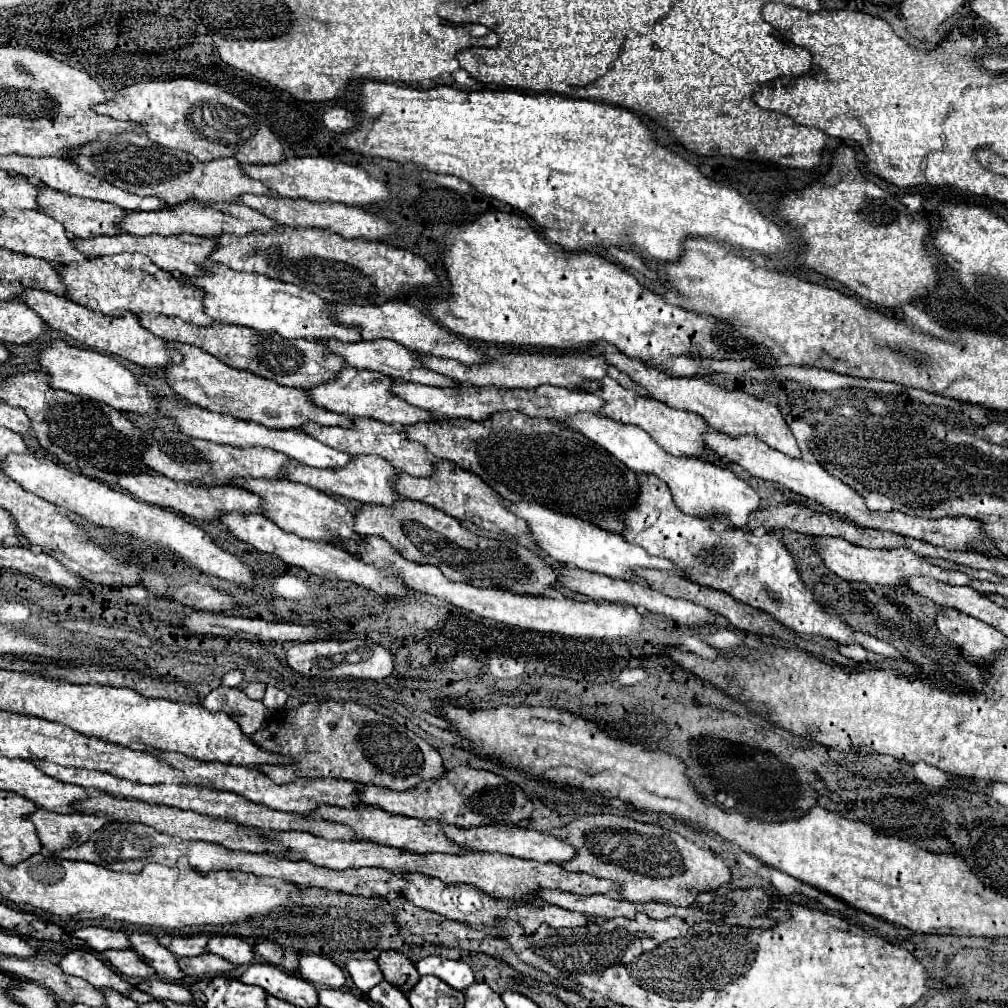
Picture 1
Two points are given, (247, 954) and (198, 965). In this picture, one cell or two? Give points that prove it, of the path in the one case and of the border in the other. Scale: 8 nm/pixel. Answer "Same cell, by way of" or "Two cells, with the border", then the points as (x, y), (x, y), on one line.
Two cells, with the border (206, 951), (210, 952), (211, 954), (219, 955), (221, 956), (221, 958), (225, 958), (225, 960), (228, 960), (229, 962), (232, 962), (236, 965)

